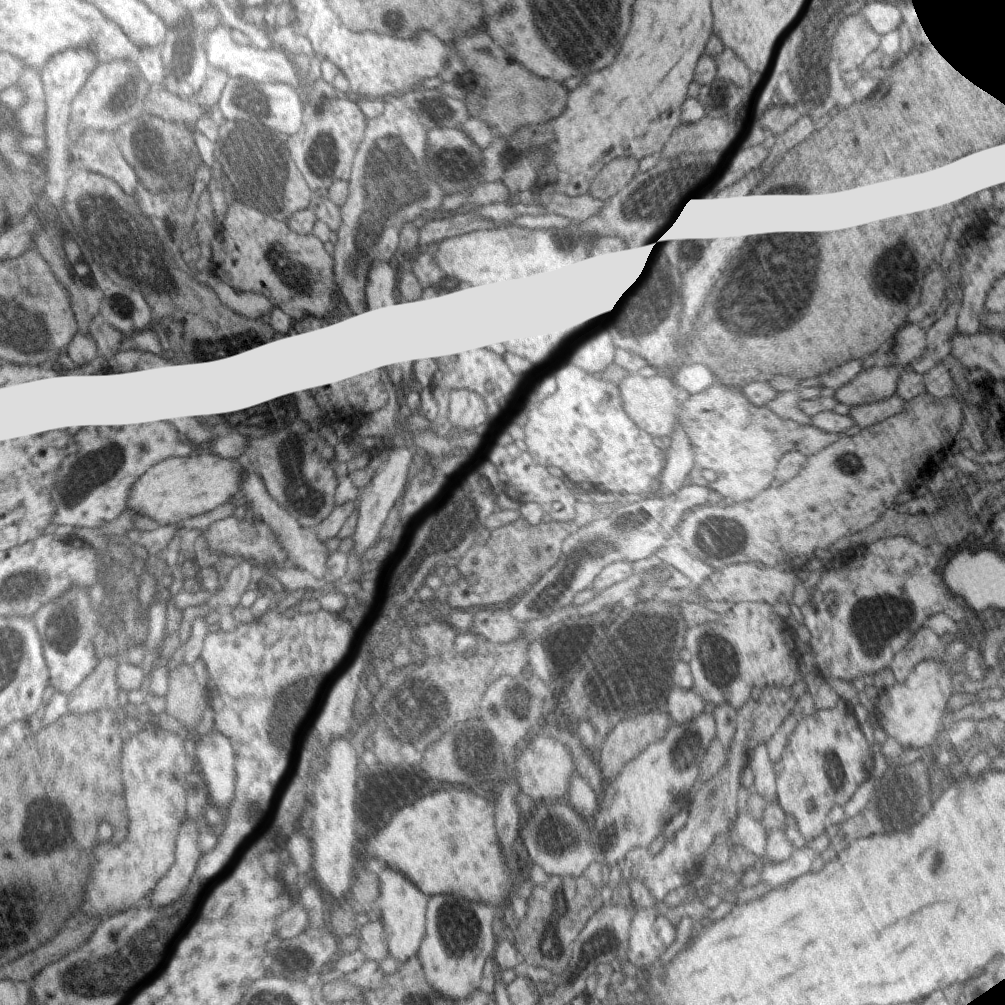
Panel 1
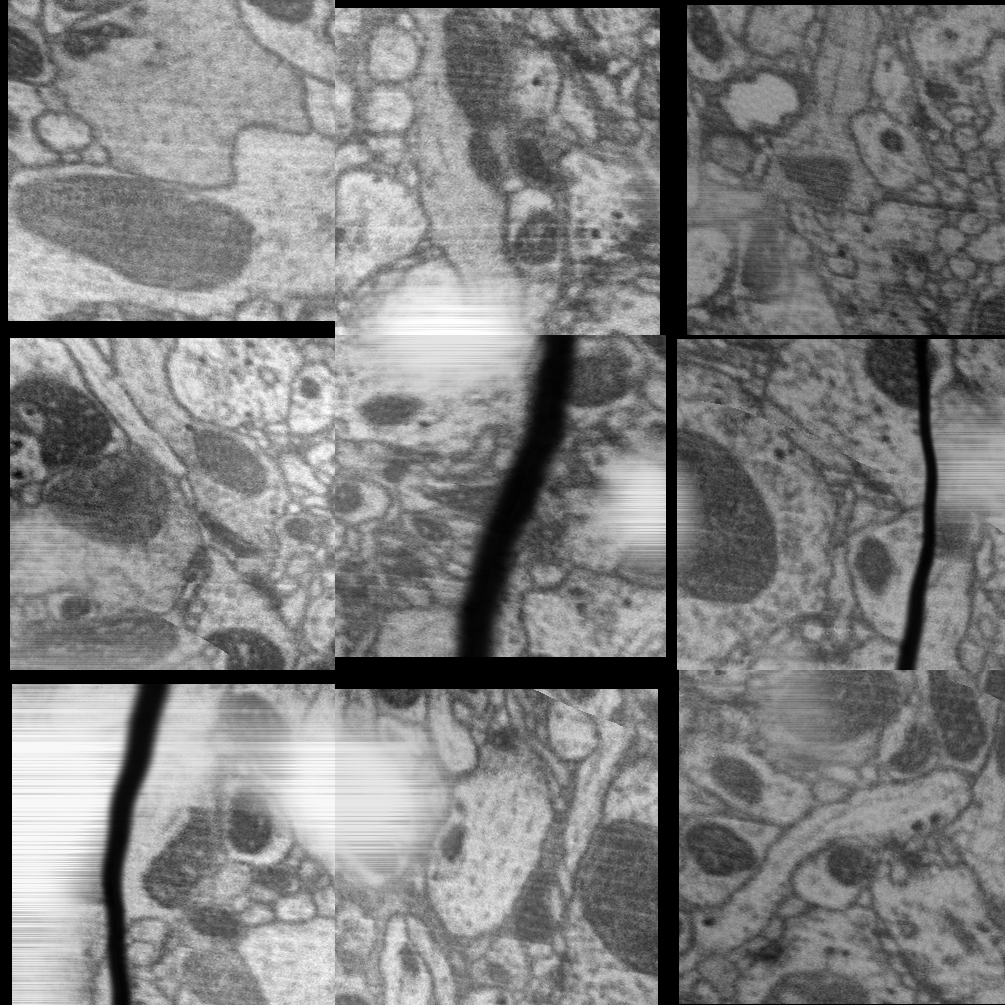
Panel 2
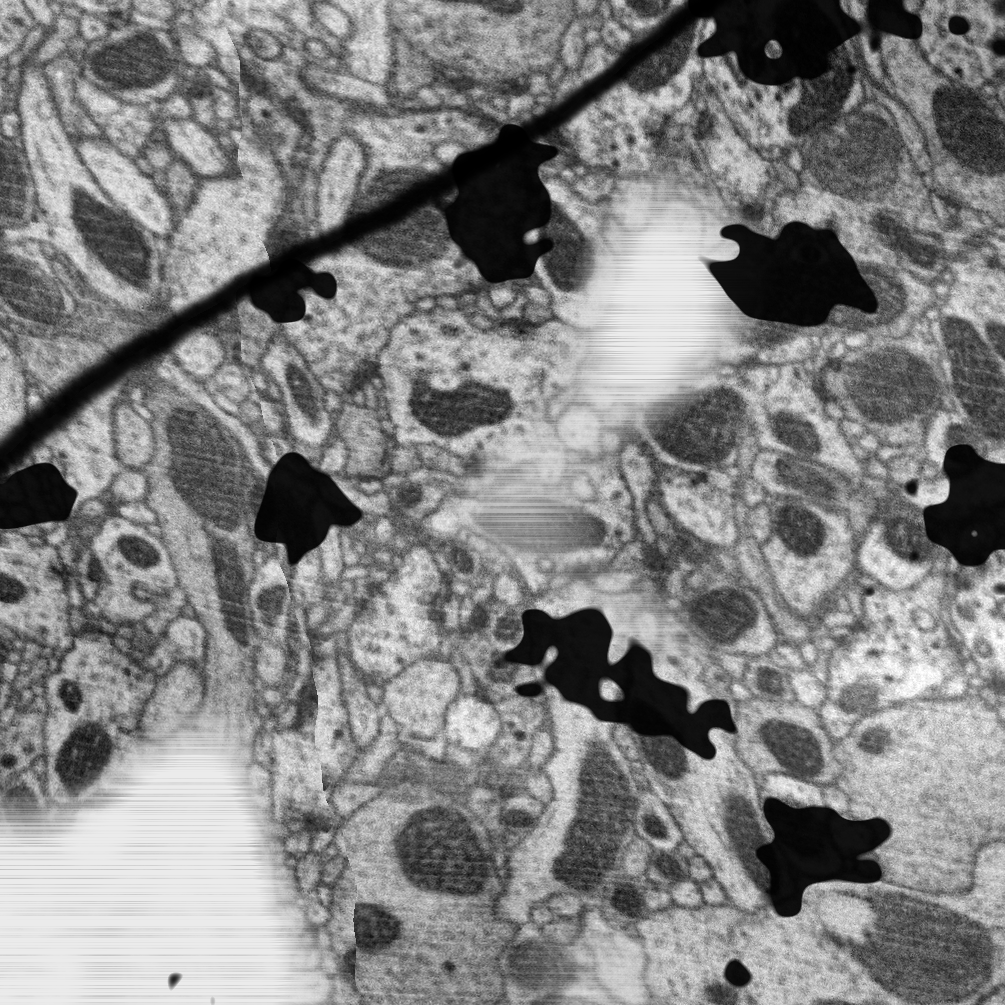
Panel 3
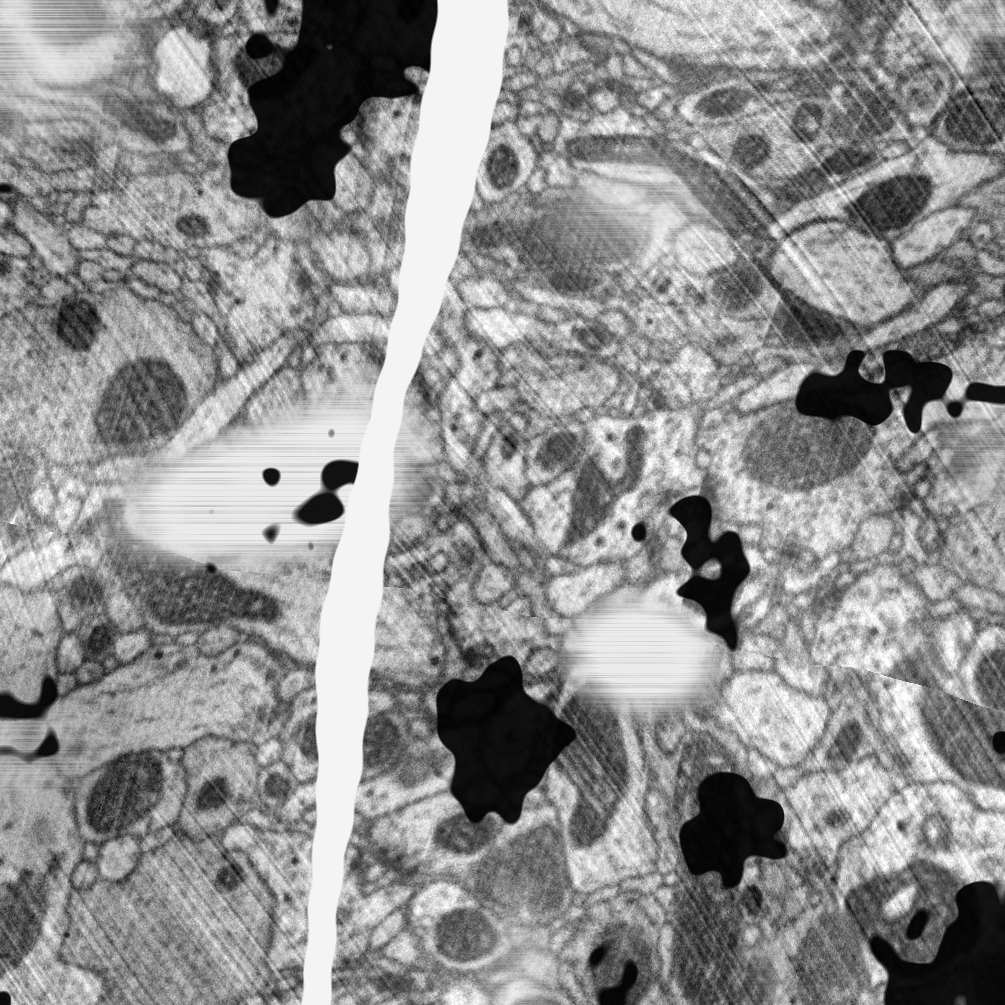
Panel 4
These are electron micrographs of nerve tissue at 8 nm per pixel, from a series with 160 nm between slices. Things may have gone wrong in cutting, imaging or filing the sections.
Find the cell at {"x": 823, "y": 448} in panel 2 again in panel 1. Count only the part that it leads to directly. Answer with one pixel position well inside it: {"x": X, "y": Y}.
{"x": 185, "y": 698}

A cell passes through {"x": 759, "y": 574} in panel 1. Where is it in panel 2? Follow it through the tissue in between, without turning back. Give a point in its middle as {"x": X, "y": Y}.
{"x": 780, "y": 26}

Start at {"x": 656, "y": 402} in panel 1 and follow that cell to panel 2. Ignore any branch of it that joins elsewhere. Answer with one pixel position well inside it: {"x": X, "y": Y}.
{"x": 420, "y": 642}

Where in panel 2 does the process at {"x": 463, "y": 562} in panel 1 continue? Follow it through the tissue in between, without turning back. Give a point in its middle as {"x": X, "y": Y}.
{"x": 655, "y": 101}

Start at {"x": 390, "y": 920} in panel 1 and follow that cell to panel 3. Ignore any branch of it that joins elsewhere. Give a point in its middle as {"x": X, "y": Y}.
{"x": 140, "y": 198}

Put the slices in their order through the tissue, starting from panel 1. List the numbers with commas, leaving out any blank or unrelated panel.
1, 4, 3, 2

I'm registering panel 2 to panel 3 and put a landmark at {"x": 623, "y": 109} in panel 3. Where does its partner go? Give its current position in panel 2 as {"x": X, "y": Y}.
{"x": 898, "y": 424}

